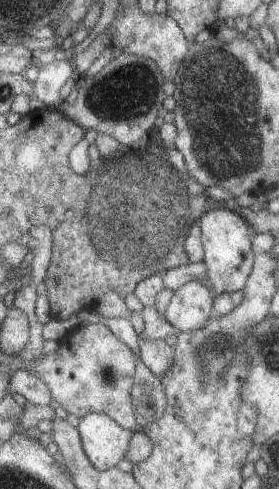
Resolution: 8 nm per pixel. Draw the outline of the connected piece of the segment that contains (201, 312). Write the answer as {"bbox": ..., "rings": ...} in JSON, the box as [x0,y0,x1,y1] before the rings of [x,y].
{"bbox":[165,280,215,332],"rings":[[[194,280],[175,291],[165,313],[180,332],[204,329],[215,313],[215,298],[208,285]]]}

